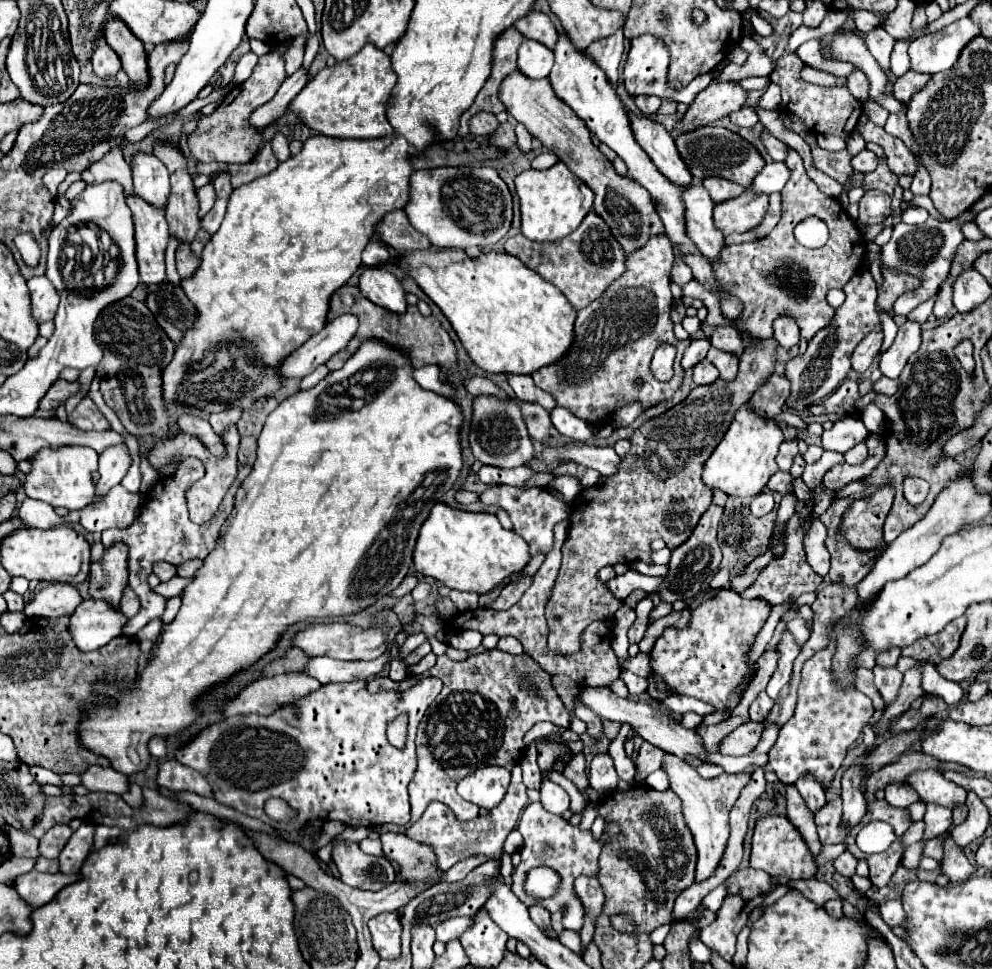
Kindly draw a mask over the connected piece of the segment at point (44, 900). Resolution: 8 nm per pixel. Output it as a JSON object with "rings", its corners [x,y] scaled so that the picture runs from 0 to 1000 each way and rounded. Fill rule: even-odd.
{"rings":[[[31,899],[31,901],[19,903],[15,907],[15,917],[31,936],[41,936],[41,934],[47,934],[64,915],[68,915],[80,907],[82,907],[82,901],[51,903],[51,901]]]}

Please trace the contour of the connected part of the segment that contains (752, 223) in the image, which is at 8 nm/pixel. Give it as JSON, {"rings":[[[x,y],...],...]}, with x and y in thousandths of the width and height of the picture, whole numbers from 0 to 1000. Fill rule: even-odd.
{"rings":[[[751,195],[743,205],[735,205],[721,212],[721,232],[729,243],[751,240],[763,234],[775,214],[775,201]]]}

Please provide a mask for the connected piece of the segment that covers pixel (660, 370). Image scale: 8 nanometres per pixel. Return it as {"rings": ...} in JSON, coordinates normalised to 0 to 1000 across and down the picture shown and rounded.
{"rings":[[[666,356],[660,362],[660,368],[656,373],[656,383],[662,391],[674,393],[678,389],[678,370],[680,370],[680,358]]]}

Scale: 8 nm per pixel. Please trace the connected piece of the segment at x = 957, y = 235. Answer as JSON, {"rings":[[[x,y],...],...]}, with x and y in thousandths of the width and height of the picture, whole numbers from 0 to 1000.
{"rings":[[[936,224],[930,232],[904,230],[900,234],[898,249],[888,255],[888,265],[890,265],[888,271],[894,276],[900,276],[900,278],[906,278],[906,280],[914,280],[914,282],[918,280],[920,284],[924,284],[924,286],[928,284],[928,288],[930,288],[930,294],[926,298],[916,300],[902,311],[902,315],[900,315],[902,325],[916,325],[926,313],[945,304],[947,294],[957,284],[961,261],[963,261],[965,253],[969,253],[969,249],[973,249],[973,245],[971,245],[965,228],[951,228],[949,230],[941,224]]]}

